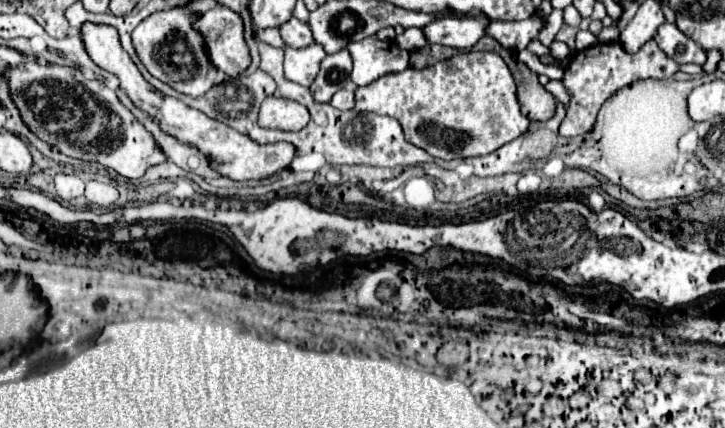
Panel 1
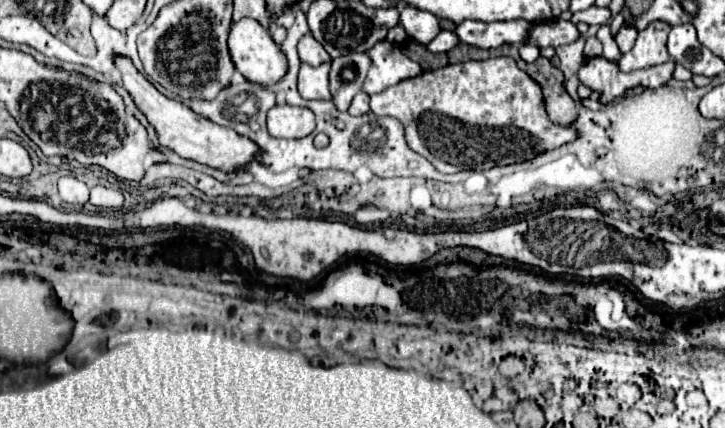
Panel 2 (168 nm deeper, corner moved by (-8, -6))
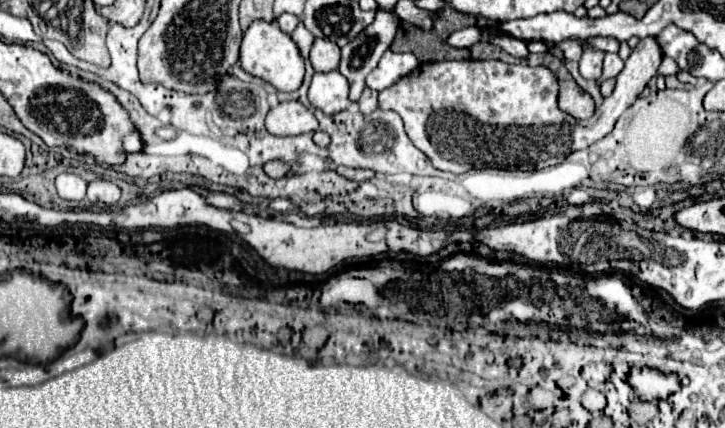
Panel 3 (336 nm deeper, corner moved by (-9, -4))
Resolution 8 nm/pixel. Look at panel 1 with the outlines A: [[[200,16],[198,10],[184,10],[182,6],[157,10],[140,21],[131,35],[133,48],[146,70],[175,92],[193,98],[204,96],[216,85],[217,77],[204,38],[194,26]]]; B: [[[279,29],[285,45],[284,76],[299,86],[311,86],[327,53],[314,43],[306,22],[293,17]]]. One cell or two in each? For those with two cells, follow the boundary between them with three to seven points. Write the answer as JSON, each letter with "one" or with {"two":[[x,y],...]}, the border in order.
{"A":"one","B":{"two":[[313,43],[302,48],[285,47]]}}

